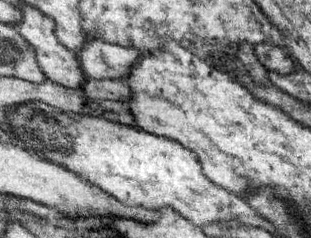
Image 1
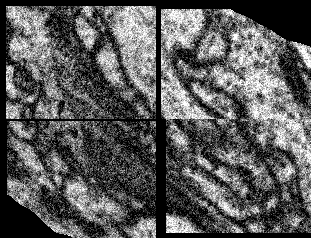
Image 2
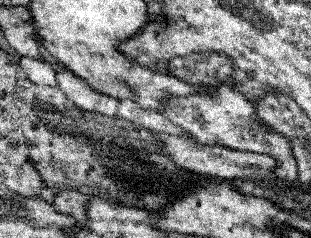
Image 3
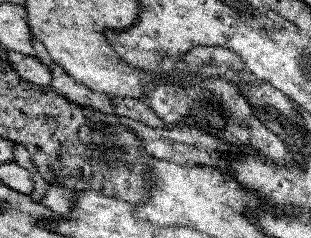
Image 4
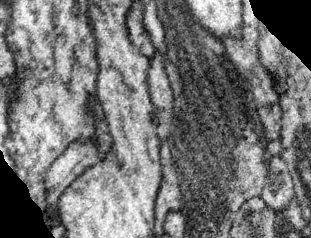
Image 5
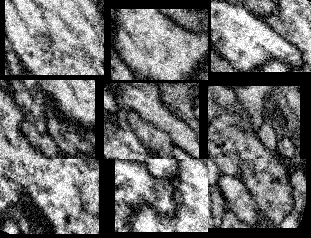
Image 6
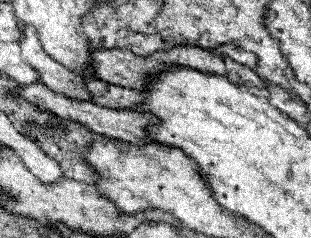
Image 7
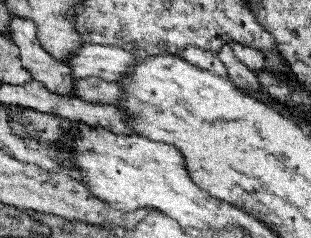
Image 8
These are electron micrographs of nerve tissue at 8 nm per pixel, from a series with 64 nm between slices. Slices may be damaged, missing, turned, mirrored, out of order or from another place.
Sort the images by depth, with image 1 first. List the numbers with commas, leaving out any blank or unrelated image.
1, 8, 7, 6, 4, 3, 2, 5

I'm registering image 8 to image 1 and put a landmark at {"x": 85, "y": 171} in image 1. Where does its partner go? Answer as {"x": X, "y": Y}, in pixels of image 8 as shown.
{"x": 67, "y": 170}

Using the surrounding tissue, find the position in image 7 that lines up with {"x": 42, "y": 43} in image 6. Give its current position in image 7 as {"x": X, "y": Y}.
{"x": 273, "y": 135}

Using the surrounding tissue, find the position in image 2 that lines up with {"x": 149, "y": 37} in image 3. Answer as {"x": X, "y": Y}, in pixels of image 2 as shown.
{"x": 193, "y": 52}

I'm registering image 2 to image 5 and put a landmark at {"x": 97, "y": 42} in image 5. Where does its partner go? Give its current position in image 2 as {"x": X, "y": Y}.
{"x": 254, "y": 151}

